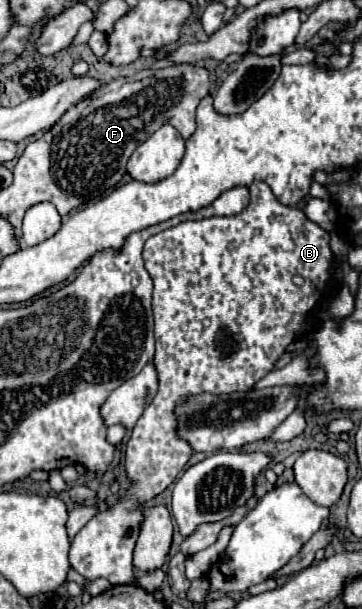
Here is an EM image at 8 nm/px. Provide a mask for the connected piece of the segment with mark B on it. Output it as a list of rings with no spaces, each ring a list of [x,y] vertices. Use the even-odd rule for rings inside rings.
[[[254,182],[250,186],[250,202],[236,216],[182,222],[166,232],[150,236],[144,246],[144,264],[154,280],[154,366],[160,388],[152,404],[136,422],[126,444],[124,470],[130,480],[128,490],[116,502],[110,502],[104,510],[100,510],[74,536],[70,548],[70,564],[76,572],[90,580],[106,578],[114,586],[136,582],[132,554],[144,522],[142,510],[146,508],[146,502],[154,500],[176,480],[178,472],[194,454],[190,442],[178,436],[178,416],[174,410],[184,404],[188,396],[198,396],[204,392],[250,392],[258,380],[274,370],[276,360],[284,356],[292,342],[310,342],[316,326],[312,312],[324,296],[332,294],[334,286],[334,254],[330,250],[330,234],[308,220],[302,210],[278,202],[270,186],[264,182]],[[204,320],[210,320],[210,326],[204,326]]]

